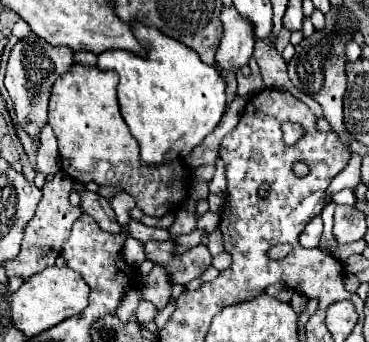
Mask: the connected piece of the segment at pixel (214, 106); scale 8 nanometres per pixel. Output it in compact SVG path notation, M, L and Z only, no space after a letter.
M136 21L130 27L146 49L146 57L128 51L104 51L98 55L96 67L100 71L112 69L120 75L120 111L140 145L142 159L158 165L166 159L186 157L220 123L226 107L226 81L212 65L202 63L192 49L168 39L156 27L140 27Z

